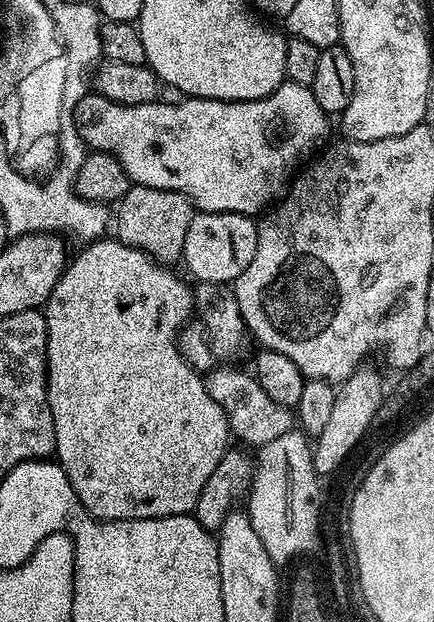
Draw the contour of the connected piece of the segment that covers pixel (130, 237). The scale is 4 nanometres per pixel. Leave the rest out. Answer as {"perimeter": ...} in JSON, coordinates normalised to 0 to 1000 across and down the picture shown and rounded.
{"perimeter":[[[309,296],[276,320],[267,336],[272,344],[263,347],[263,373],[274,387],[318,397],[371,424],[406,424],[422,416],[429,371],[447,342],[442,326],[424,312]]]}

